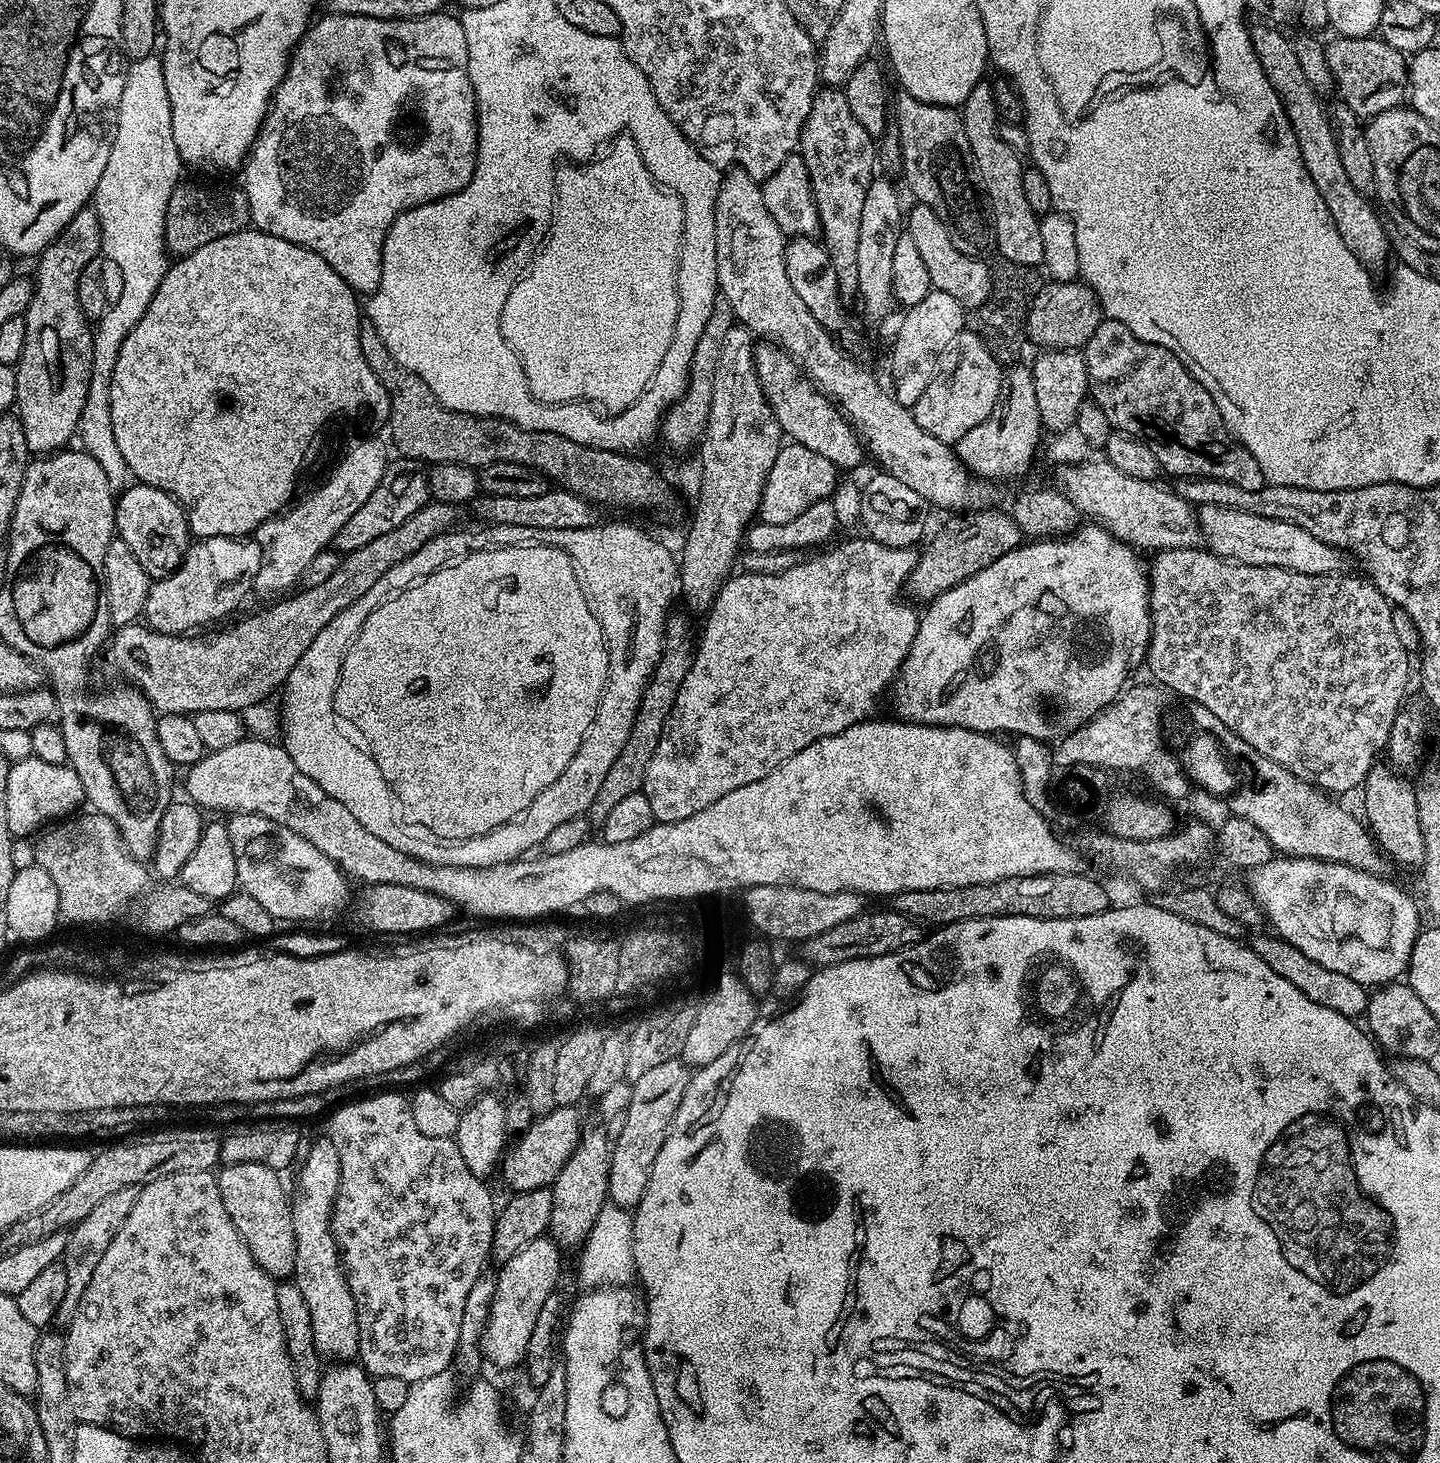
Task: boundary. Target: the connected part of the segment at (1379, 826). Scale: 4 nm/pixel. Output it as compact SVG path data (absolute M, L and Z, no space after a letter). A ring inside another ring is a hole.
M1383 762L1373 764L1363 782L1363 819L1366 821L1367 827L1385 857L1393 856L1394 859L1405 860L1408 864L1423 865L1424 839L1422 838L1422 826L1418 826L1416 788L1413 785L1408 785L1399 776L1399 774L1401 775L1399 771L1393 770L1387 763L1385 764ZM1391 770L1397 773L1391 772Z

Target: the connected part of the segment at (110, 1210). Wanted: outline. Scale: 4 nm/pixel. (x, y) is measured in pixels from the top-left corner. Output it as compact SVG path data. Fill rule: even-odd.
M127 1188L118 1190L118 1194L110 1194L103 1202L98 1202L82 1222L78 1222L75 1228L67 1233L68 1242L64 1247L62 1263L66 1270L66 1298L62 1298L62 1304L56 1311L56 1320L70 1322L80 1305L82 1294L90 1282L90 1277L94 1275L94 1270L98 1267L98 1262L102 1259L102 1254L106 1254L106 1249L110 1247L110 1242L114 1242L114 1234L122 1230L122 1222L130 1218L130 1210L134 1210L137 1189Z

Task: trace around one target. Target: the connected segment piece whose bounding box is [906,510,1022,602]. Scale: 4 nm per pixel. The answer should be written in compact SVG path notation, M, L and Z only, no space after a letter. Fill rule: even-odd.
M968 510L956 514L953 520L948 520L923 545L917 555L916 564L906 581L906 592L913 596L911 599L931 602L937 600L946 590L966 582L978 570L986 570L990 562L998 562L1007 552L1020 547L1022 533L1015 520L1007 511L992 512L993 510Z

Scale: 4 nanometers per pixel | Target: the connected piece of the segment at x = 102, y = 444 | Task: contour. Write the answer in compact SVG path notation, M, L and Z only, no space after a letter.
M156 54L133 60L124 73L118 126L110 159L106 162L106 170L102 170L102 178L98 178L94 197L94 207L100 219L100 247L110 264L112 259L113 266L120 271L120 297L111 301L106 314L94 324L92 373L78 429L78 440L84 443L81 444L83 451L88 452L102 470L106 470L106 478L110 478L116 490L125 487L124 479L129 479L130 473L110 426L110 382L114 378L114 366L118 362L122 342L126 342L130 330L142 322L142 314L146 314L150 298L154 298L170 267L164 227L172 192L182 180L180 168L182 161L178 146L174 146L164 61Z

